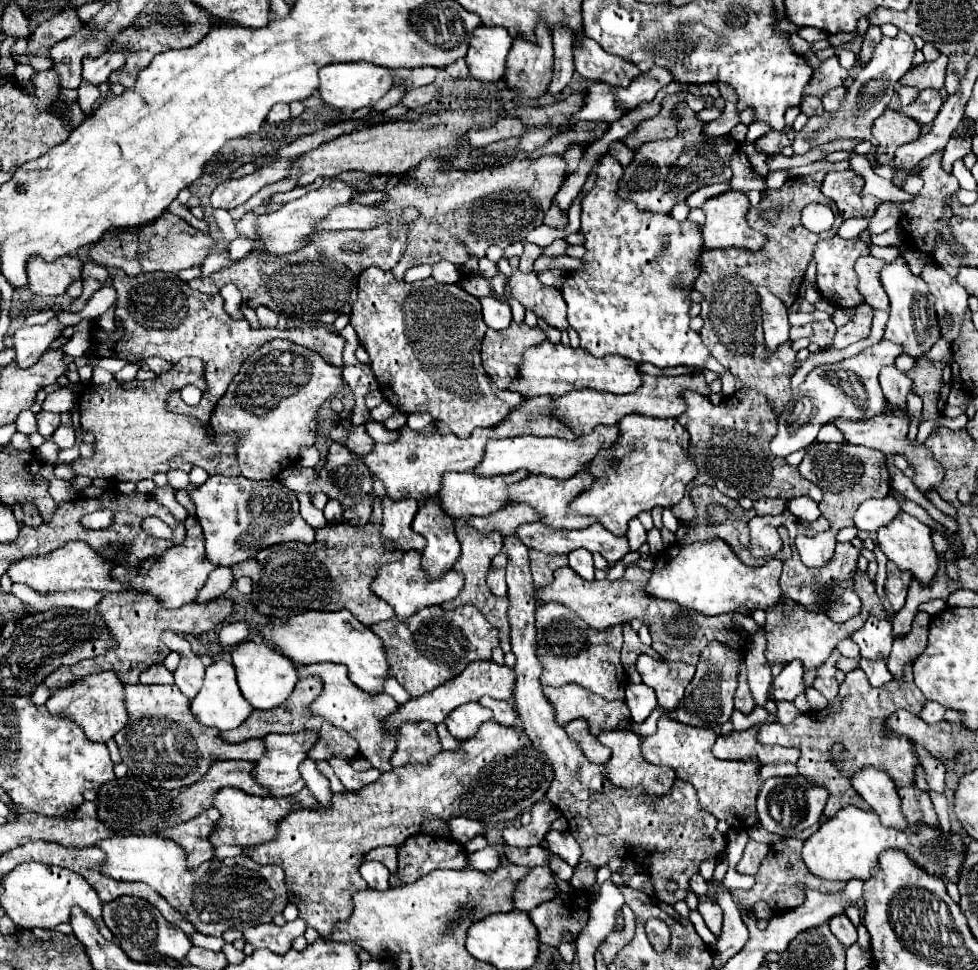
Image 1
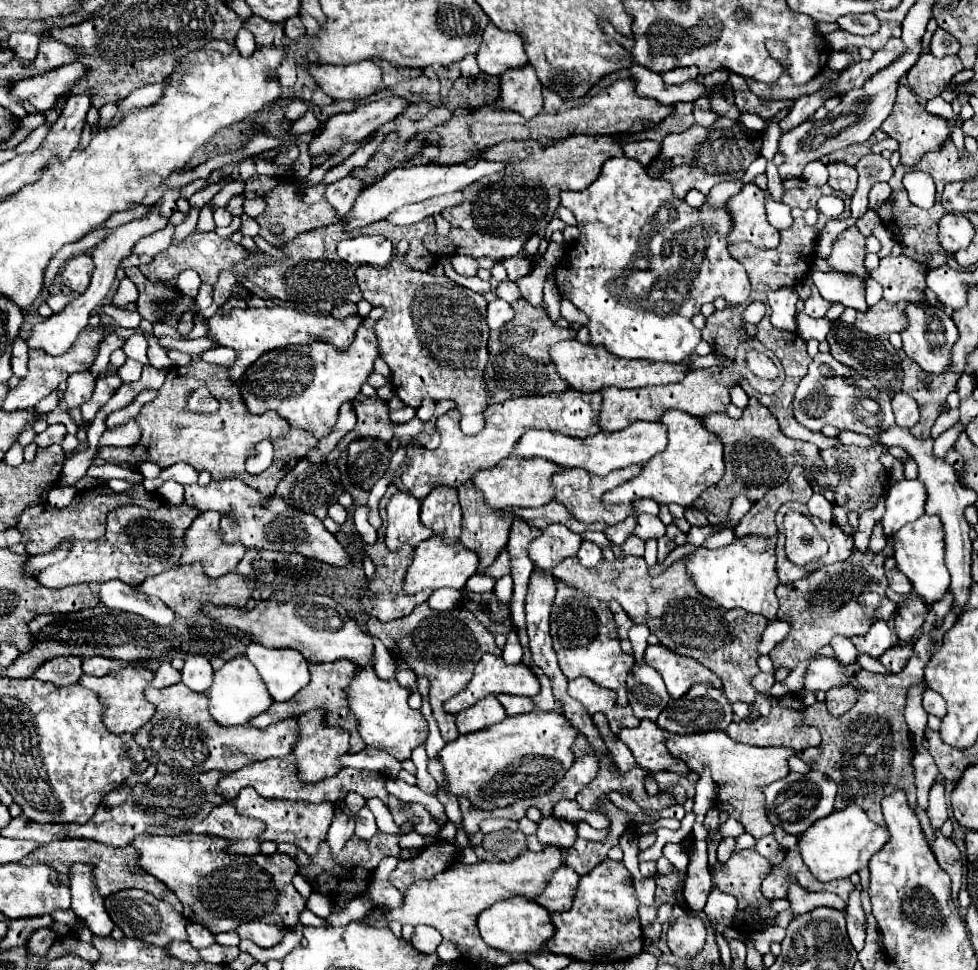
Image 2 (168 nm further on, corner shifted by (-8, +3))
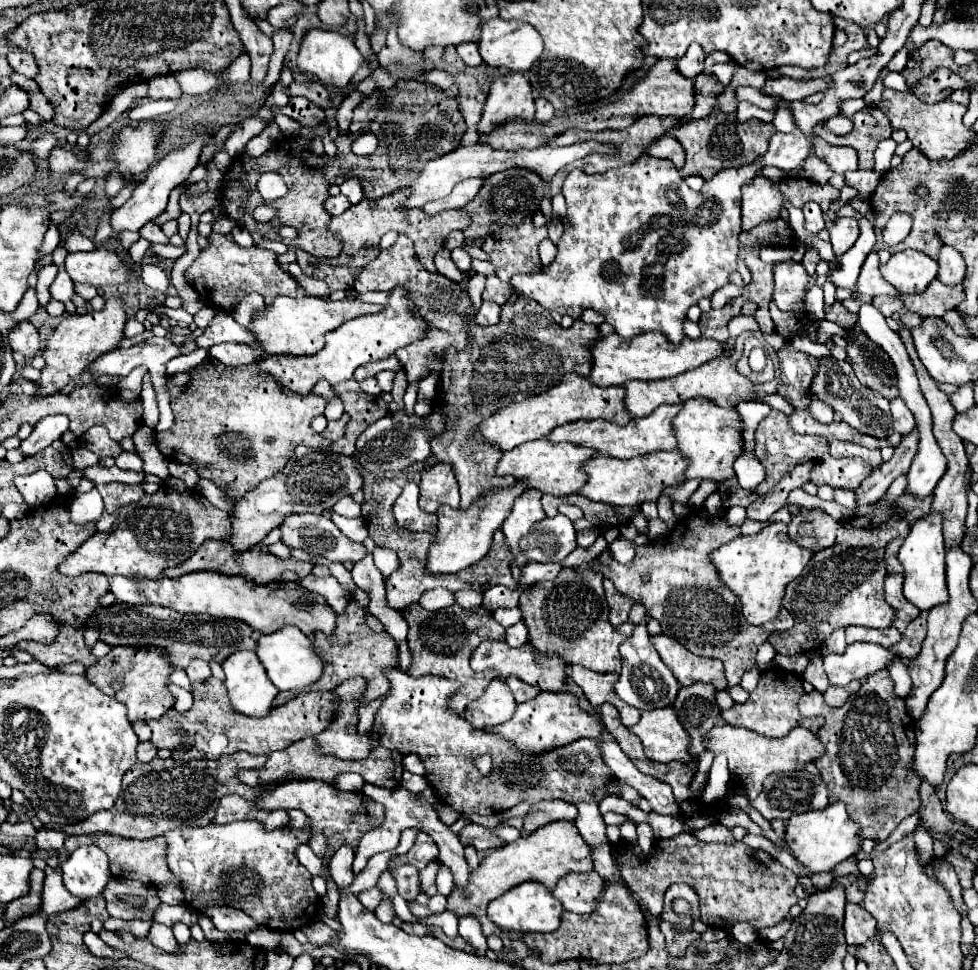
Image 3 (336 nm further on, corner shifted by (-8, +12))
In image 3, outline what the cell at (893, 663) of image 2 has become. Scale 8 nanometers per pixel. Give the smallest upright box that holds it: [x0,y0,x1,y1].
[891,612,927,660]

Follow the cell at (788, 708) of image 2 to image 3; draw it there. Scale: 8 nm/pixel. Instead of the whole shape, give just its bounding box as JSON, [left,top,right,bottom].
[721,666,823,738]

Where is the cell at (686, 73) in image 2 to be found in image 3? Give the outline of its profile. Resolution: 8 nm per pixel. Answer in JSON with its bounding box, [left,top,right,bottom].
[677,42,705,78]

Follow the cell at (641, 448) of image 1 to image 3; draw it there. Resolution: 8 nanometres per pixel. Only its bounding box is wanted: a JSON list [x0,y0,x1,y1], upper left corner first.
[675,398,743,480]

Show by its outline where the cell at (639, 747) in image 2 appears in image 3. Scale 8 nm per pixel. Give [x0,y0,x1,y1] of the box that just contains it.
[629,706,693,762]

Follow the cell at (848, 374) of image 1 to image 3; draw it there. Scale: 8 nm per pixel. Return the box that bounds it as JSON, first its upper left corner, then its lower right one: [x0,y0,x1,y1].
[809,358,893,438]

